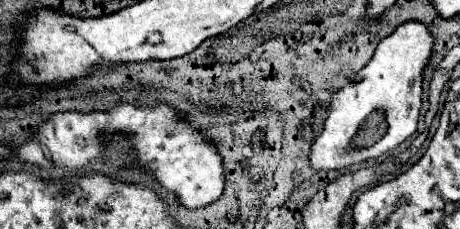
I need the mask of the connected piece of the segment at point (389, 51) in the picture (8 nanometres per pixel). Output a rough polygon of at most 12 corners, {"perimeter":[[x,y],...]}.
{"perimeter":[[383,38],[333,94],[313,170],[385,156],[417,130],[433,38]]}

